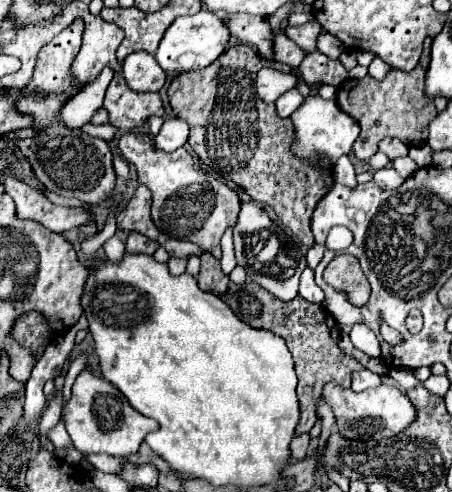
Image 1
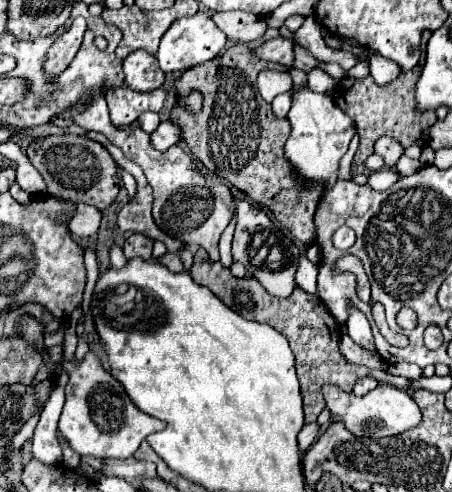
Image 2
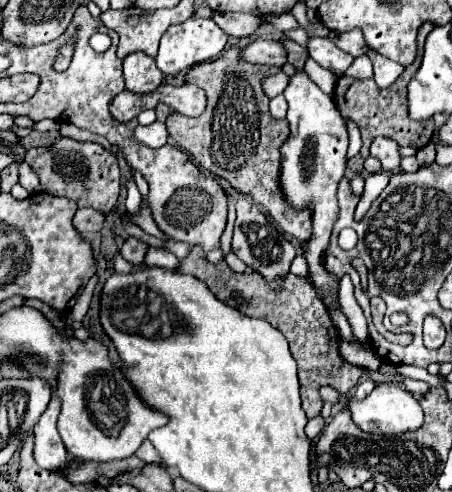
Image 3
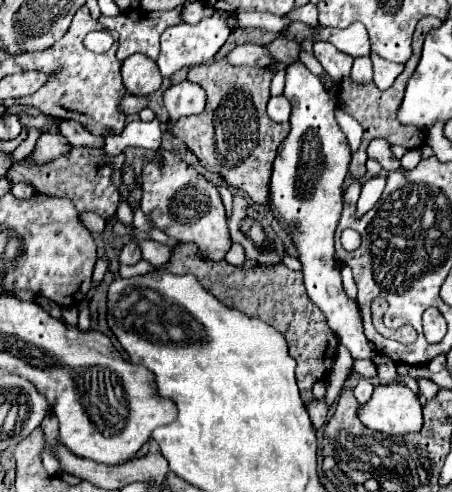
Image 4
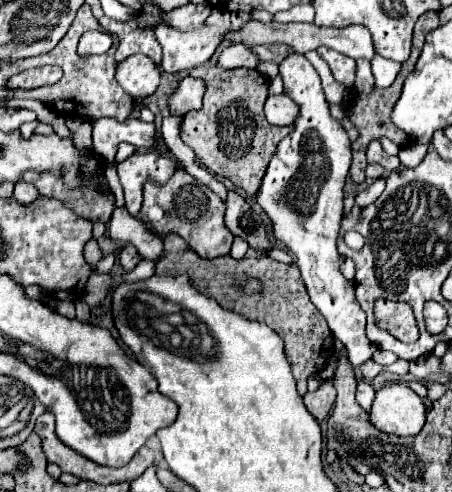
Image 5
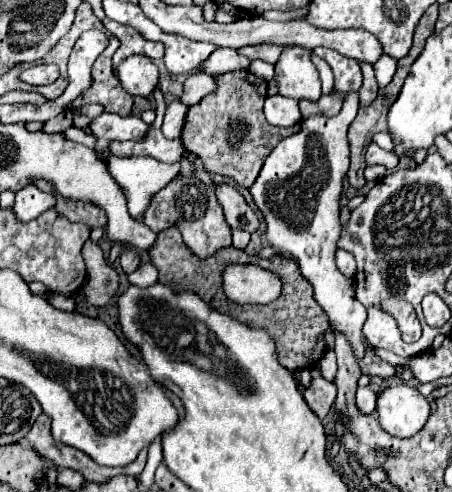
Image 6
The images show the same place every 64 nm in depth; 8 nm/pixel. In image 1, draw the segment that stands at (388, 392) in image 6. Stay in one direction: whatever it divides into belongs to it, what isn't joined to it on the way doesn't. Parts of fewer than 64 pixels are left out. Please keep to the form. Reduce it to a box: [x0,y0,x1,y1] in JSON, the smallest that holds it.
[324,382,416,440]

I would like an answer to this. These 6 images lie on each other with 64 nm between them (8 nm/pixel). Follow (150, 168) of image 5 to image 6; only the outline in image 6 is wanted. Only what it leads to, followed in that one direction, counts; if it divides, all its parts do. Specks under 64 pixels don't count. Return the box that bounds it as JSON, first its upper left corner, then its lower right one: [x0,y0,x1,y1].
[106,154,180,218]

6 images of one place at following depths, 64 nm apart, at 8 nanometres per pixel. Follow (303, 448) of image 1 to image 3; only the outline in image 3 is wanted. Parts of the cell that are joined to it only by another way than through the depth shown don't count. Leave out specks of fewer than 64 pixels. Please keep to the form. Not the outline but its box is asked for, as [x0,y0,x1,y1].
[306,414,324,440]

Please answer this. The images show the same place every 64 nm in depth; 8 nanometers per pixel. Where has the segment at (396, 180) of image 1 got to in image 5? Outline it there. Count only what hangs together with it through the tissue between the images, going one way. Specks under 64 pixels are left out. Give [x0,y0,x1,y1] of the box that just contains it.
[356,178,384,208]

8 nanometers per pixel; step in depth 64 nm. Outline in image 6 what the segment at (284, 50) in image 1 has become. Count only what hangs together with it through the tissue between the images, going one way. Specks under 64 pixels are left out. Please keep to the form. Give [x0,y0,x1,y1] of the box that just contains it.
[198,48,250,76]

